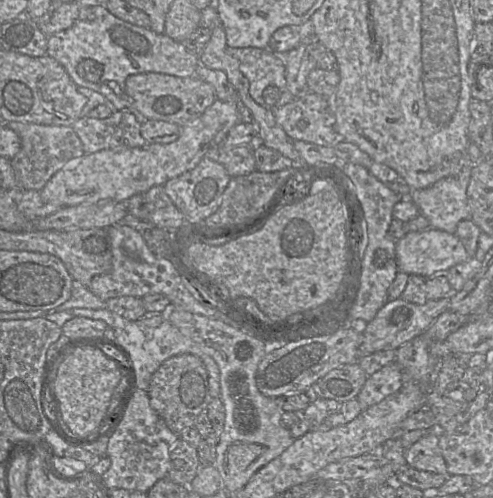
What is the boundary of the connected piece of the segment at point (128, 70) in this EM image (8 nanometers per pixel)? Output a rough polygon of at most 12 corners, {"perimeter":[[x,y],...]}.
{"perimeter":[[82,4],[47,55],[113,109],[142,115],[126,78],[190,77],[197,55]]}

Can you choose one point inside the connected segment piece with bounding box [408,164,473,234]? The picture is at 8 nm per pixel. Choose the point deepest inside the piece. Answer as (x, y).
(444, 204)

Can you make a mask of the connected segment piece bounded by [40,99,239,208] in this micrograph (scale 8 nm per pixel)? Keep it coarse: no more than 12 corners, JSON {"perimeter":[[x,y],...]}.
{"perimeter":[[216,99],[168,144],[71,159],[40,190],[60,208],[135,194],[192,170],[238,122]]}

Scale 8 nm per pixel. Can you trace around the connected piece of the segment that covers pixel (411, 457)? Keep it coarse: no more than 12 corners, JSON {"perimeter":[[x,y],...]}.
{"perimeter":[[439,436],[421,437],[406,450],[407,465],[448,475]]}

